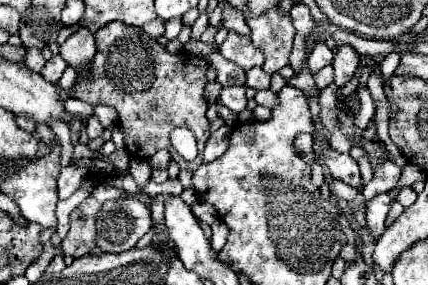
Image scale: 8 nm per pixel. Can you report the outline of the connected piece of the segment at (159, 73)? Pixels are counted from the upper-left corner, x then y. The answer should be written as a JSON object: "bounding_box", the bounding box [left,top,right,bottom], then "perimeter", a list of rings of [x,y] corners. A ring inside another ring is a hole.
{"bounding_box":[70,22,210,170],"perimeter":[[[118,22],[102,26],[94,38],[96,56],[88,66],[92,80],[78,76],[76,84],[70,88],[70,96],[92,106],[104,104],[116,108],[118,128],[124,134],[124,144],[132,158],[148,160],[164,148],[172,154],[172,160],[180,164],[181,170],[199,168],[203,163],[203,150],[208,140],[206,130],[210,126],[206,118],[208,104],[204,100],[208,62],[190,52],[170,54],[164,46],[146,36],[146,32]],[[176,126],[190,128],[196,136],[198,155],[191,162],[182,160],[170,144],[168,134]]]}

